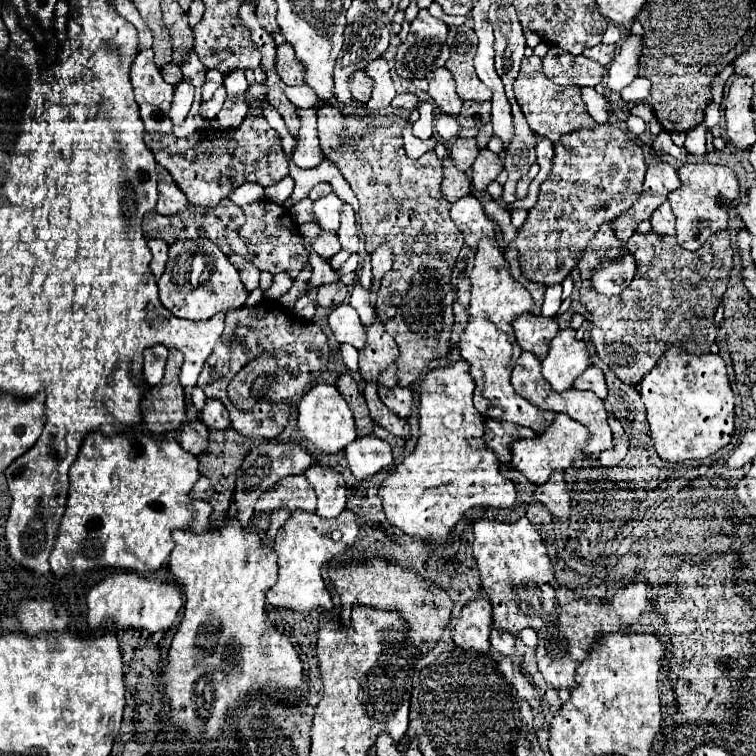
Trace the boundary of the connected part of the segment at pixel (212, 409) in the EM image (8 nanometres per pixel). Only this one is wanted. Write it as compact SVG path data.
M207 399L205 407L201 411L201 419L209 429L227 429L229 427L227 409L221 401L215 401L215 399Z

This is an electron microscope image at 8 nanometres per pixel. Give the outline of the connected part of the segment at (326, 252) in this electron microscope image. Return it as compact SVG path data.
M319 231L319 235L311 241L311 247L313 251L323 257L323 259L331 259L335 253L341 251L341 243L337 239L337 233L335 231Z

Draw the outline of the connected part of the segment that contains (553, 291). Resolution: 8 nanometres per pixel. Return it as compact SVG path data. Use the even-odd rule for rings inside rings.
M547 285L541 315L543 317L555 317L559 307L561 307L561 285Z

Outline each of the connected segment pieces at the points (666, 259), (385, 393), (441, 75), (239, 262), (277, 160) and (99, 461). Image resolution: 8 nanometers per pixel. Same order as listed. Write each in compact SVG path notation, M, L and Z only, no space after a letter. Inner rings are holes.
M727 229L715 233L715 237L709 237L707 245L703 245L699 251L687 251L677 243L675 237L657 237L657 233L653 231L649 231L647 235L635 233L635 245L639 245L639 253L631 255L637 261L637 273L631 285L621 295L607 297L597 293L587 283L587 279L581 283L581 303L593 317L591 343L599 359L627 385L639 385L643 375L649 373L649 369L659 361L669 345L675 345L693 355L709 353L709 347L719 335L713 317L727 289L729 271L733 267L733 249Z
M379 387L379 399L401 419L407 419L411 415L411 407L413 407L413 393L407 387Z
M439 67L439 69L431 71L431 73L427 73L425 79L429 81L427 93L431 95L431 99L439 107L439 111L445 113L445 115L457 117L459 111L461 111L463 101L455 93L455 79L453 79L451 71L447 71L445 67Z
M229 255L227 259L239 271L241 281L243 281L243 285L245 285L247 291L253 291L253 289L259 287L259 269L249 259L245 259L241 255Z
M255 111L253 115L243 119L239 129L223 129L223 131L213 131L213 129L205 131L203 129L203 131L197 131L197 133L185 137L185 139L159 137L157 133L145 133L145 143L153 151L155 161L171 173L177 187L187 195L189 203L199 205L199 207L217 207L221 199L225 199L231 191L235 191L243 183L255 181L263 187L269 187L269 185L273 185L289 175L289 161L281 149L279 133L273 131L269 127L267 119L263 115L257 115L257 113L259 111Z
M127 429L115 437L105 437L99 431L91 431L83 439L79 455L69 469L69 497L65 515L61 517L57 529L55 547L49 557L51 571L59 577L81 573L91 567L113 567L117 571L135 573L157 571L169 559L175 545L171 537L173 529L193 529L203 533L205 527L209 527L209 517L213 513L211 505L189 497L189 491L197 479L197 457L181 449L175 439L149 437L139 429ZM155 445L163 447L163 453L157 455Z

